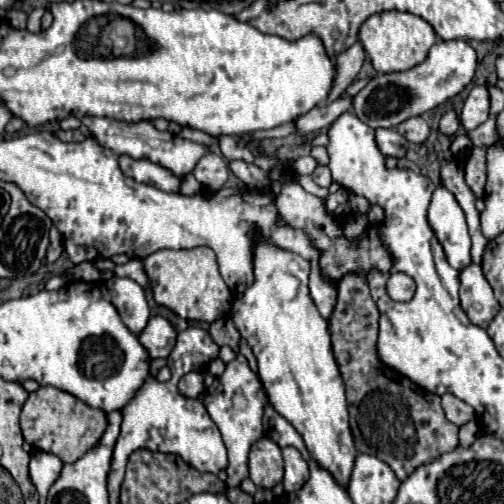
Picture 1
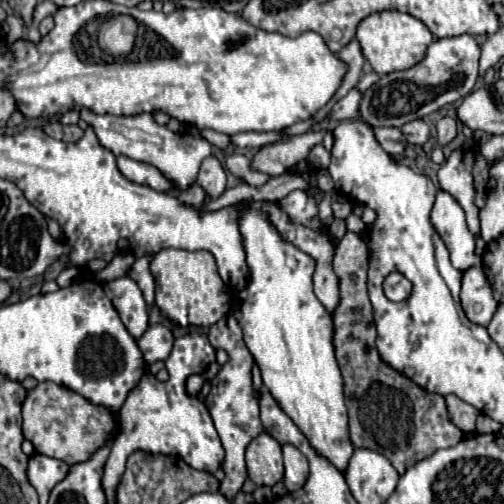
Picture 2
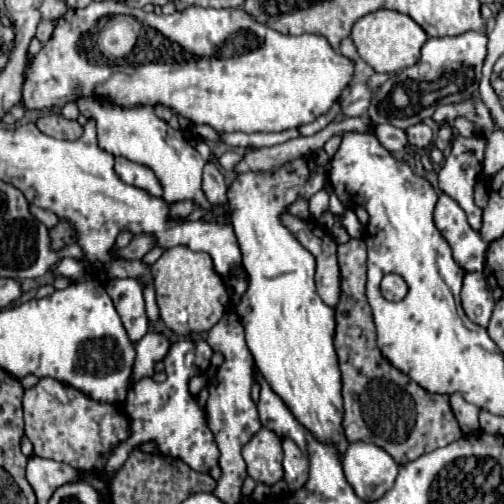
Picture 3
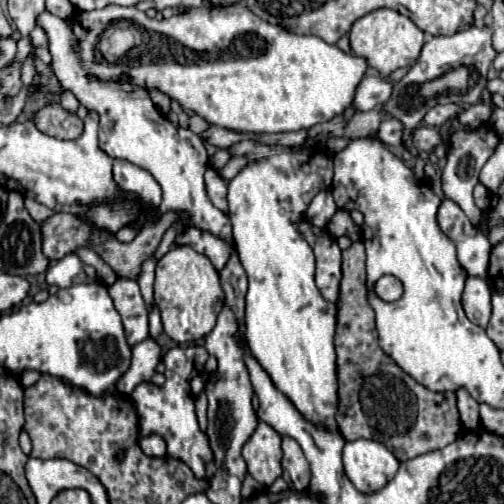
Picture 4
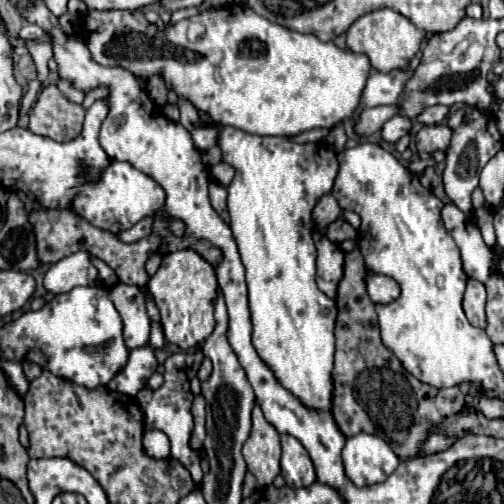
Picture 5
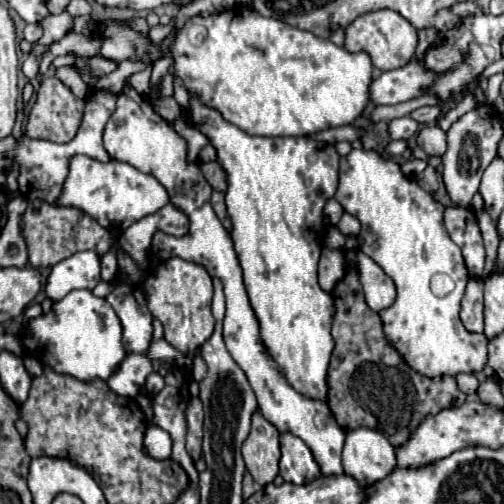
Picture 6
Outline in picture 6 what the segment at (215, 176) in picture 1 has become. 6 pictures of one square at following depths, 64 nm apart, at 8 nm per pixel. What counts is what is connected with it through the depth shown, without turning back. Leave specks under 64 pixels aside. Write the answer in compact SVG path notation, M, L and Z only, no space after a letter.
M214 190L214 192L212 192L212 208L214 208L216 216L220 218L222 226L224 226L226 230L230 230L230 228L232 228L232 224L230 224L230 218L228 218L228 214L226 214L226 204L224 204L224 192L218 192L218 190Z

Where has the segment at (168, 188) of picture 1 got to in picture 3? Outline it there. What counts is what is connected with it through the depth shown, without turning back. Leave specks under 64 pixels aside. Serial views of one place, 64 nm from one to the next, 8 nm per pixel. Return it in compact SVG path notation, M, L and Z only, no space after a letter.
M116 158L116 166L114 168L116 168L118 176L126 184L138 186L138 188L150 192L152 196L162 196L162 184L160 184L156 174L148 166L136 164L136 162L128 160L128 158Z

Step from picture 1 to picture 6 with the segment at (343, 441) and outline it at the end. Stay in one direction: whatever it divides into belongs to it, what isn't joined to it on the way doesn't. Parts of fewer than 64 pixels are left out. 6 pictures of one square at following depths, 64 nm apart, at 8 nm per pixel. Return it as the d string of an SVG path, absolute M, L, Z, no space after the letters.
M196 96L190 98L192 124L204 132L218 152L218 162L228 174L226 206L232 220L232 240L244 270L244 284L250 296L252 310L258 320L260 342L266 354L284 372L288 384L312 400L326 402L328 396L328 364L334 348L330 334L332 316L336 314L334 300L318 286L318 260L324 240L322 208L328 198L334 197L338 186L340 156L332 144L310 138L262 138L250 136L226 122L216 110L206 108Z

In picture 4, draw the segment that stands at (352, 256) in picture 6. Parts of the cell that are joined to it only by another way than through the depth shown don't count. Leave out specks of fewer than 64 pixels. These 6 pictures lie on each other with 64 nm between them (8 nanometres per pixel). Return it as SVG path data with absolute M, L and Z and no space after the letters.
M382 276L378 282L376 282L376 288L374 292L386 300L386 302L394 302L398 300L402 294L404 294L404 288L402 288L402 282L396 278L396 276Z

